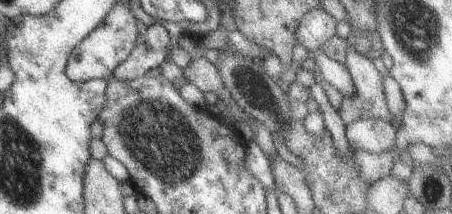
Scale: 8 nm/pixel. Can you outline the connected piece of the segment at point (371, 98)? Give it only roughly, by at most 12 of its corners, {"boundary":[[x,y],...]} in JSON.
{"boundary":[[348,46],[343,67],[355,88],[336,110],[344,125],[361,117],[393,123],[373,63]]}

